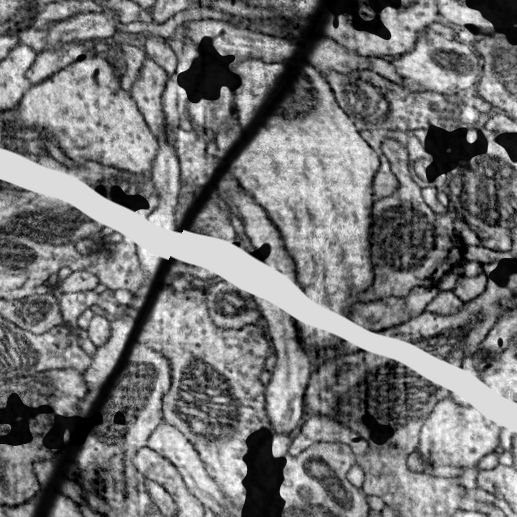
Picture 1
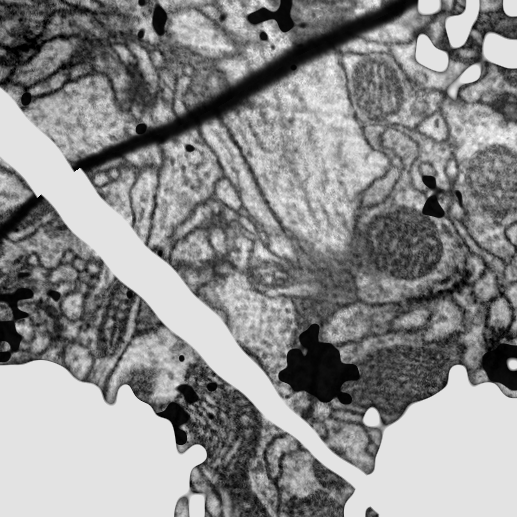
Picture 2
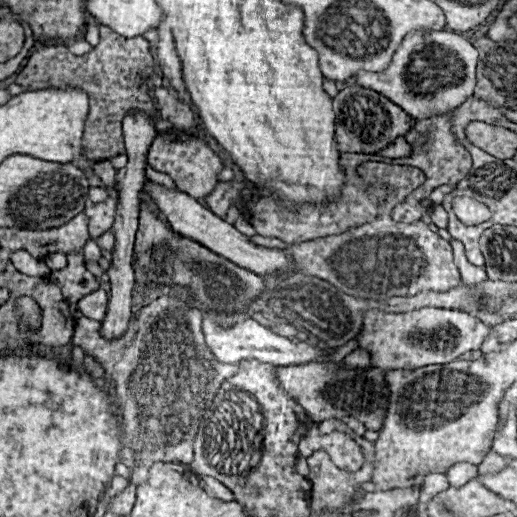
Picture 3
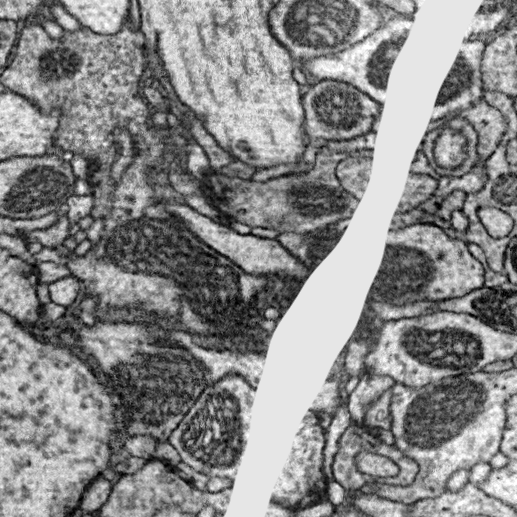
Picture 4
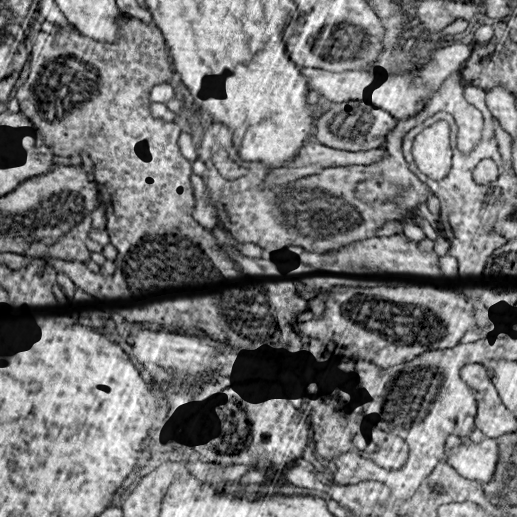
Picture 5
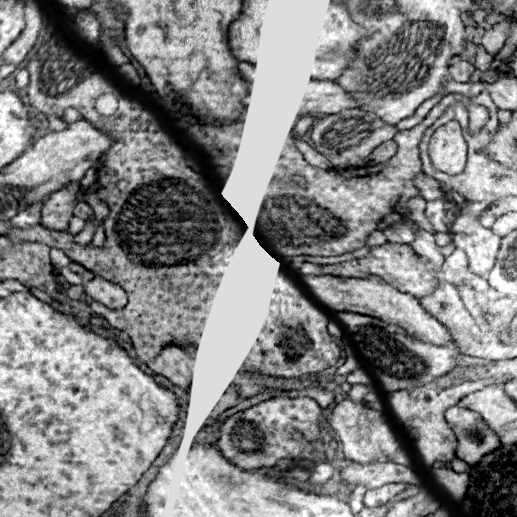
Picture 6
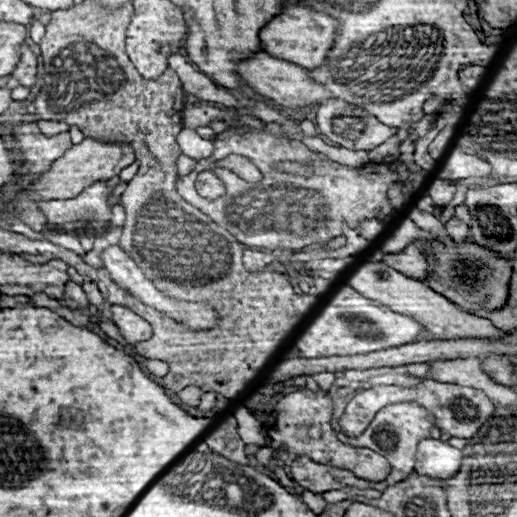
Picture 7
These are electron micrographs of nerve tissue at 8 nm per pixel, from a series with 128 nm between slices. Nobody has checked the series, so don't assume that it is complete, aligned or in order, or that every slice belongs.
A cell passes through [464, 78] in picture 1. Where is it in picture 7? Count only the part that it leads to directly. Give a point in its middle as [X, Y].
[290, 86]

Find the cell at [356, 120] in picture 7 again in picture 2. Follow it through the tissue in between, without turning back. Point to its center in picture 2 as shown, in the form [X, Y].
[381, 91]

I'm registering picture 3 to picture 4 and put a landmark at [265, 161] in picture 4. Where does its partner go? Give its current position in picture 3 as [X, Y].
[279, 166]

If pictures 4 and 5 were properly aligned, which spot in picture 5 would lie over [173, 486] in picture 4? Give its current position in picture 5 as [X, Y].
[188, 481]

